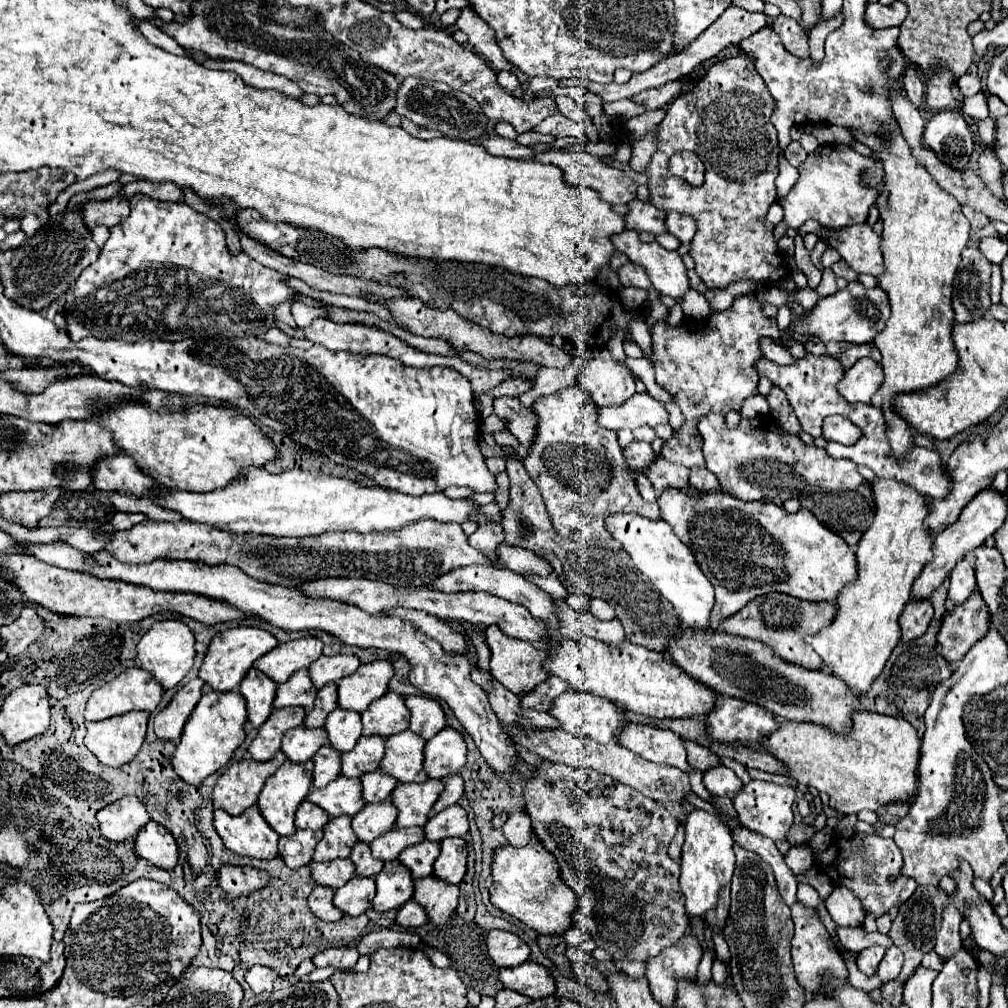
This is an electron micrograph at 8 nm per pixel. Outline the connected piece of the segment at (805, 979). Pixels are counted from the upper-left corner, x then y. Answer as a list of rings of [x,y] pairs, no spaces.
[[[793,902],[793,906],[791,906],[791,918],[793,918],[793,924],[795,924],[795,936],[793,936],[791,954],[793,954],[793,966],[795,966],[797,982],[799,982],[807,992],[817,992],[817,990],[821,988],[819,984],[821,984],[825,972],[833,974],[835,978],[847,980],[849,972],[847,972],[847,968],[845,968],[843,956],[841,956],[841,952],[837,950],[837,946],[833,944],[833,940],[829,938],[823,922],[817,918],[817,910],[815,910],[815,908],[807,908],[807,906],[803,906],[801,902]]]

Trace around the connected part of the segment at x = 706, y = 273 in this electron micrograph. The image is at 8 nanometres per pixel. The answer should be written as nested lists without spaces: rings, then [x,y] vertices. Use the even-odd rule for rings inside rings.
[[[739,54],[735,58],[717,62],[709,72],[685,94],[679,94],[669,106],[663,122],[657,126],[657,150],[645,170],[649,182],[651,204],[663,212],[675,210],[687,214],[695,220],[697,232],[691,240],[691,258],[695,262],[695,272],[707,288],[727,288],[731,282],[753,280],[765,286],[777,284],[789,274],[789,268],[783,262],[783,252],[777,248],[773,238],[773,224],[765,222],[769,206],[775,202],[775,178],[777,178],[777,132],[771,124],[771,114],[775,102],[765,88],[763,78],[755,70],[755,60],[749,54]],[[691,150],[695,152],[707,168],[705,184],[695,188],[683,178],[677,178],[669,172],[667,162],[675,152]]]

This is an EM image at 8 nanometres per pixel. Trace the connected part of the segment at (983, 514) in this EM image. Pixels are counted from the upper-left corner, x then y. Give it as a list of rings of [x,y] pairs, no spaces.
[[[991,488],[979,492],[979,494],[963,508],[963,512],[959,514],[959,518],[957,518],[953,524],[949,524],[943,532],[939,532],[939,534],[935,536],[935,542],[933,542],[933,560],[923,568],[923,572],[921,572],[919,578],[915,580],[913,590],[911,590],[913,600],[927,600],[927,598],[933,594],[933,590],[935,590],[937,586],[941,586],[941,582],[949,576],[949,572],[953,570],[953,566],[955,566],[967,552],[979,548],[979,546],[985,542],[985,538],[993,536],[993,534],[999,530],[999,526],[1001,526],[1001,522],[1005,520],[1005,516],[1007,516],[1007,502],[1005,502],[1003,494],[999,494],[999,492],[991,490]]]

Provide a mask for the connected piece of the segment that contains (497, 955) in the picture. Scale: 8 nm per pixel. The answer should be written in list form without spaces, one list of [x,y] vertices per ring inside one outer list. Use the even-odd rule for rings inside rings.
[[[489,930],[485,934],[485,946],[499,968],[511,968],[529,960],[529,946],[505,930]]]

